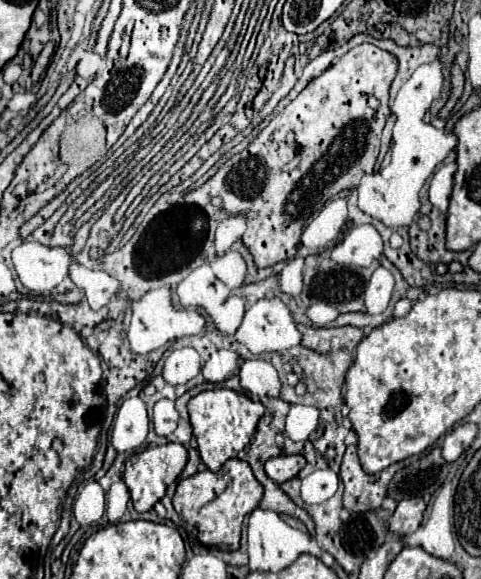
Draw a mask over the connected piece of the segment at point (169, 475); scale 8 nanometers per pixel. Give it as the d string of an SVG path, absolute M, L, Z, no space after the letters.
M166 443L166 445L148 447L142 453L136 453L132 457L128 457L126 471L124 471L122 479L124 479L124 483L126 483L128 491L130 491L134 509L138 513L150 511L154 507L154 503L164 497L166 487L178 479L178 475L182 473L186 461L188 461L188 451L180 443Z

